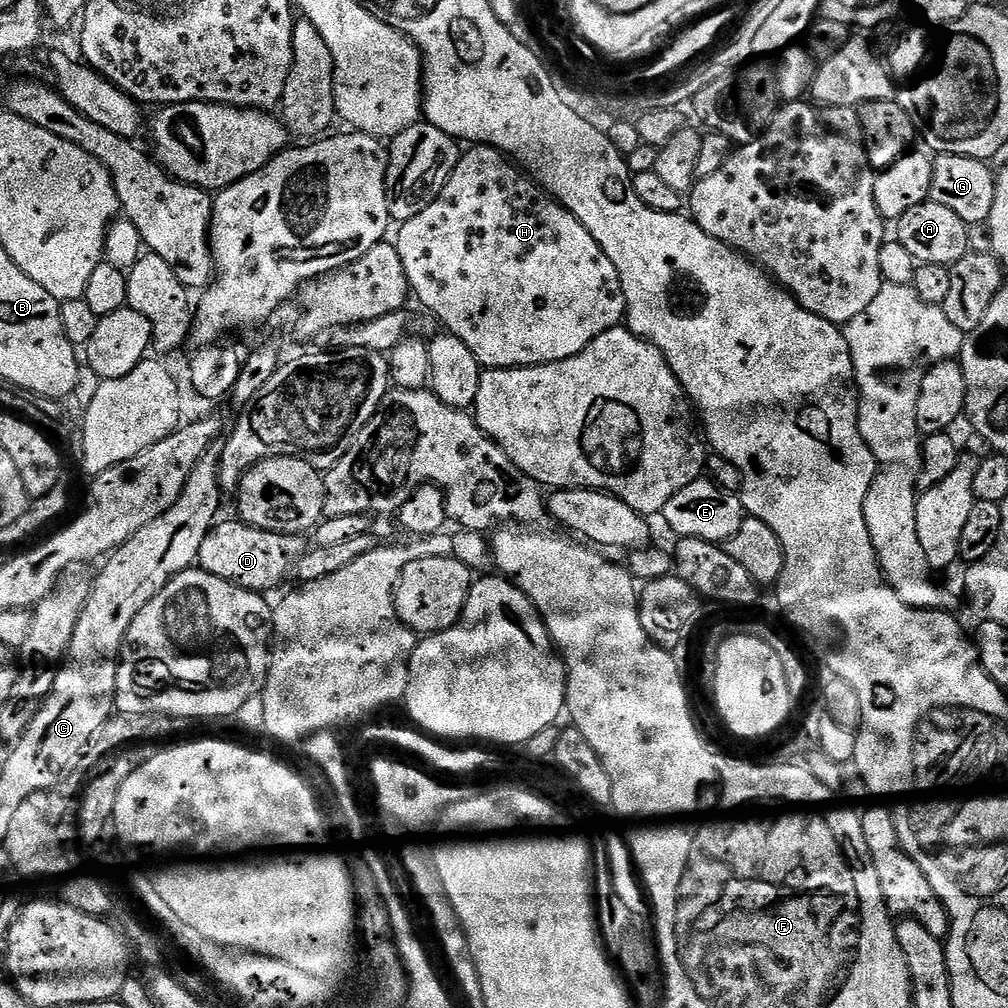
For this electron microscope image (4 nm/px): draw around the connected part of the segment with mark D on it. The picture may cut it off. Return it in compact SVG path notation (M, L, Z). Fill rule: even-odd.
M239 518L221 519L213 524L202 542L198 566L203 572L214 574L239 588L268 594L295 569L296 561L306 550L305 537L287 532L271 532L244 523Z

